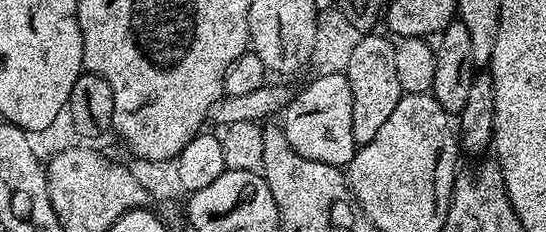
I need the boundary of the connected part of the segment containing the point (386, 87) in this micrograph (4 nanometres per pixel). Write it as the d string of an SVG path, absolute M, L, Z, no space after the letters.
M366 32L352 45L352 56L345 68L345 76L352 88L352 136L355 147L368 144L380 132L384 120L402 99L403 91L394 63L395 43L389 37L381 38L378 32Z

